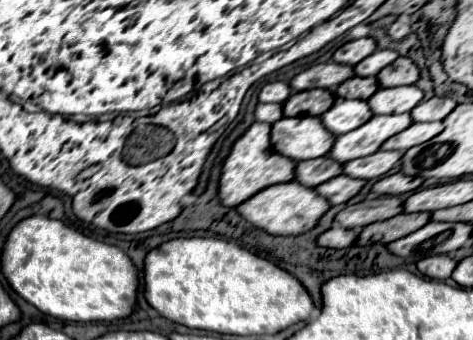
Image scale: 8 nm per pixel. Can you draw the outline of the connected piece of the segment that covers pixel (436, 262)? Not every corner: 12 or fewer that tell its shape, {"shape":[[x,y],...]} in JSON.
{"shape":[[431,255],[417,269],[431,279],[449,279],[457,261],[449,255]]}

